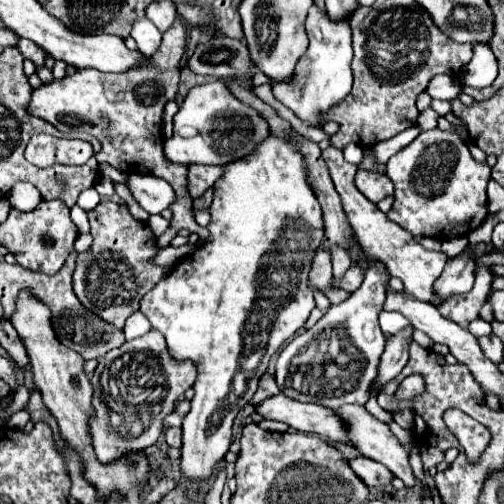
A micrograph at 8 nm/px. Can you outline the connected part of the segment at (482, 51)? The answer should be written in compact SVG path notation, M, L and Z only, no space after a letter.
M479 42L473 48L475 48L475 56L465 66L461 82L465 86L483 88L483 86L489 86L495 80L495 76L497 76L497 60L495 60L495 56L493 56L493 52L491 52L491 48L487 44Z

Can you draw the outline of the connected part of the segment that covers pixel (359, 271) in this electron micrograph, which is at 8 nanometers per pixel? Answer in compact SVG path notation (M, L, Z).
M355 264L347 270L347 274L341 280L333 280L335 288L343 288L347 292L355 292L361 286L361 282L363 282L363 268L359 268Z

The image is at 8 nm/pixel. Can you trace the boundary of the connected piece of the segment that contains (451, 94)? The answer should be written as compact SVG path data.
M435 76L427 86L427 94L431 98L451 100L451 98L457 98L459 92L461 92L461 82L457 82L451 76Z

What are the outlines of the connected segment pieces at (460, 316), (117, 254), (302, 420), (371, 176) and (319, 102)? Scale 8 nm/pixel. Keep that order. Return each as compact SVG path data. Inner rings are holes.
M481 266L475 272L475 284L471 292L449 298L445 304L439 306L439 312L445 318L459 324L461 328L469 328L469 324L479 318L479 310L483 308L489 292L491 292L491 272L489 268Z
M111 200L99 202L93 210L87 212L91 222L93 244L87 252L77 256L77 268L73 274L73 288L79 302L97 314L101 320L123 328L125 320L139 310L139 300L157 280L161 280L167 268L159 268L149 264L151 256L157 252L157 242L151 228L143 222L137 222L125 204L117 204ZM97 302L123 302L99 306Z
M283 394L265 398L263 402L253 404L253 408L265 420L285 422L299 432L319 434L321 438L327 438L329 442L351 444L341 420L329 408L323 408L317 404L303 404L303 402L297 402Z
M357 170L355 176L355 186L371 200L371 202L379 202L387 196L393 194L393 182L379 172L369 172L369 170Z
M313 6L309 10L309 16L305 20L307 36L309 36L309 48L303 54L303 66L297 66L293 72L293 80L273 82L273 96L285 104L291 112L295 112L297 118L311 126L321 126L325 112L329 112L333 106L341 104L345 96L351 92L353 76L351 76L351 28L347 20L333 22L329 16L319 8Z

